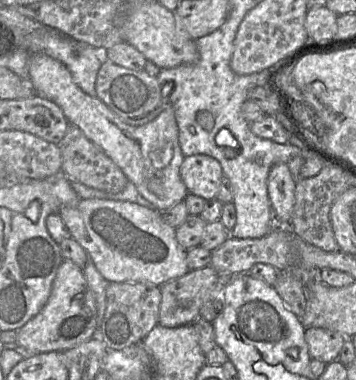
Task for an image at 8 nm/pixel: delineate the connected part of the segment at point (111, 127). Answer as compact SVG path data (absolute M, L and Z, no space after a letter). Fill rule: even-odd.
M31 53L28 72L35 94L54 102L67 121L76 125L111 158L154 209L165 210L185 199L188 192L180 176L184 156L179 146L174 111L168 98L166 108L154 120L141 126L131 126L123 122L97 96L85 94L74 83L66 66L58 60L42 53Z

